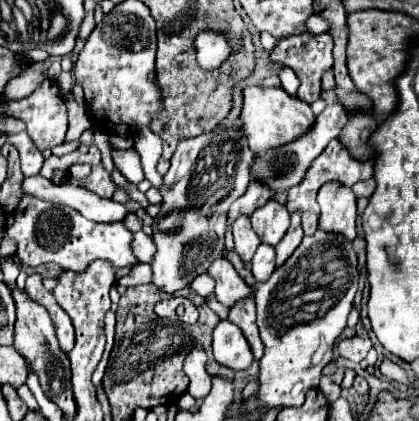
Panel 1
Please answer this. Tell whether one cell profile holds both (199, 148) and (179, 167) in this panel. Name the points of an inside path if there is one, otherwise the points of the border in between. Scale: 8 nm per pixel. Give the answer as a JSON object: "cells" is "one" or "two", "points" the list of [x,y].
{"cells":"one","points":[[192,157]]}

